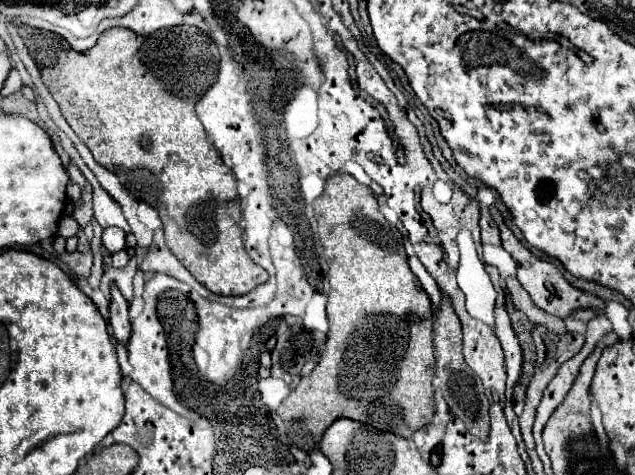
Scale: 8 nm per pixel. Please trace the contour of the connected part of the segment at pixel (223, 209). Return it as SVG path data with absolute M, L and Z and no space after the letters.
M181 26L155 32L153 36L137 36L127 28L109 28L105 30L97 44L87 52L75 52L69 44L69 62L81 64L85 74L65 76L65 82L77 88L77 98L93 106L93 116L101 120L93 128L93 158L113 174L119 182L139 200L153 206L165 228L165 242L171 252L181 260L181 264L215 294L239 296L267 282L269 274L255 264L241 240L241 202L237 194L237 182L233 172L223 164L219 152L209 142L201 120L195 114L195 104L203 98L209 88L205 78L207 72L163 72L163 82L155 78L151 66L151 56L161 56L161 52L173 52L173 32L181 32Z

